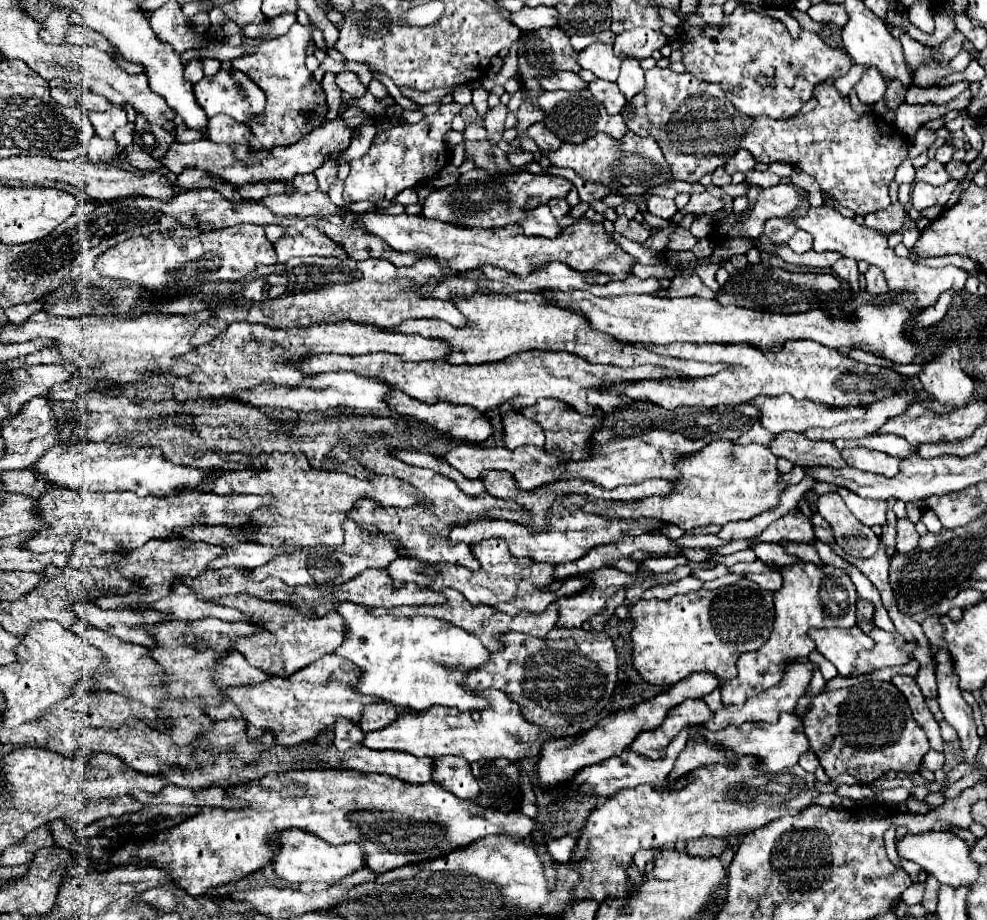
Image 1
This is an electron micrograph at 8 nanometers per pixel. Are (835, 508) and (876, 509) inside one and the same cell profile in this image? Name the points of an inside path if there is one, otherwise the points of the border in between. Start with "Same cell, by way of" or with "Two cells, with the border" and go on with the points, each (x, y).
Two cells, with the border (838, 493), (845, 501), (847, 508), (863, 524), (871, 527)

